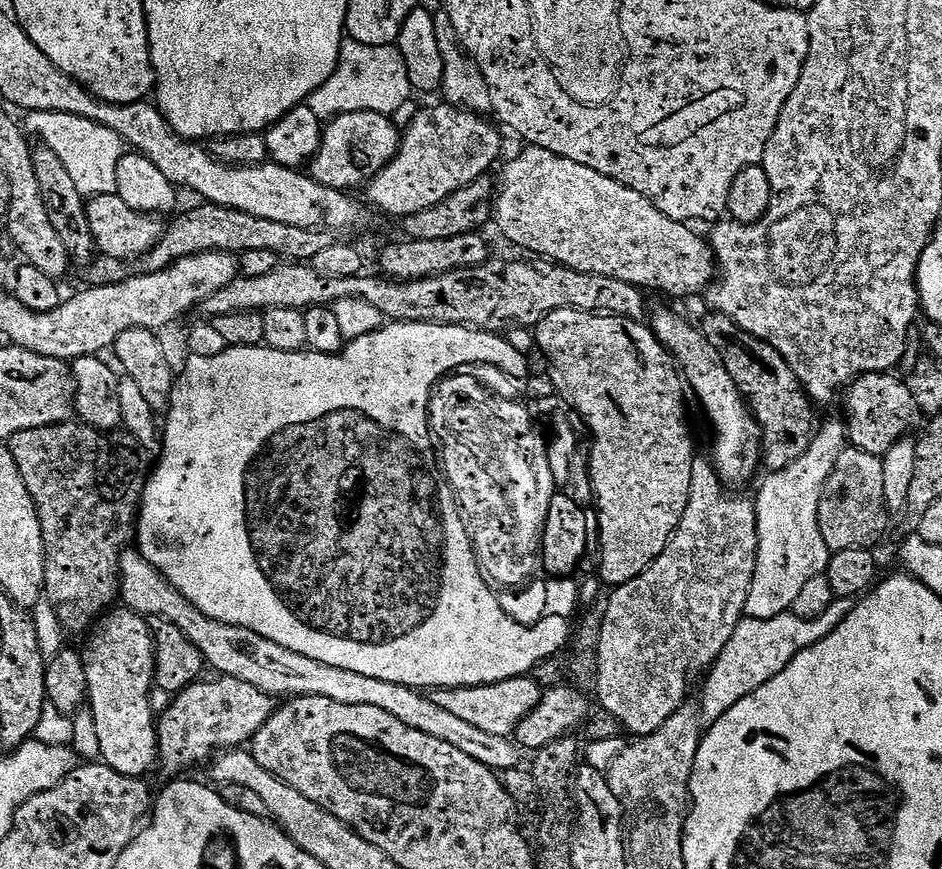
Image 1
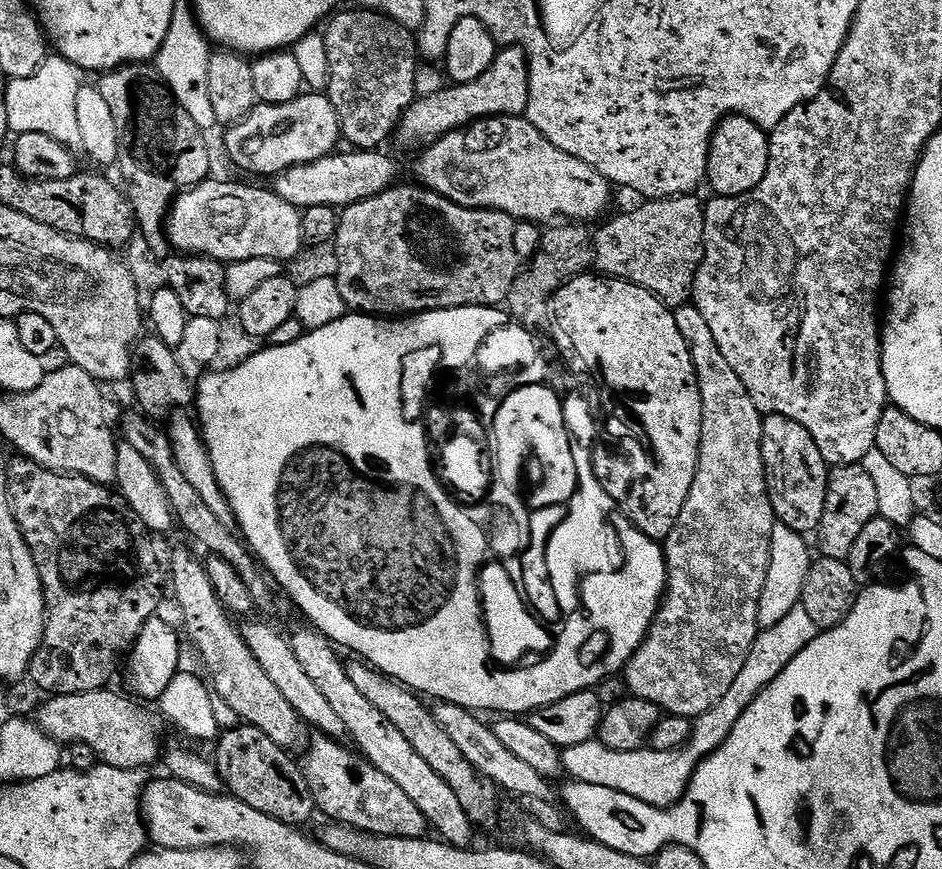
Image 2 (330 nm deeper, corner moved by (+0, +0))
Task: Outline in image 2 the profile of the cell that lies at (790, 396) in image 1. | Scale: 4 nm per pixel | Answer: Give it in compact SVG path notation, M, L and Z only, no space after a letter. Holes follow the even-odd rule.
M765 415L763 422L762 462L768 476L768 493L777 521L801 534L815 533L826 510L830 465L822 458L818 442L810 438L810 430L794 422L794 418Z

